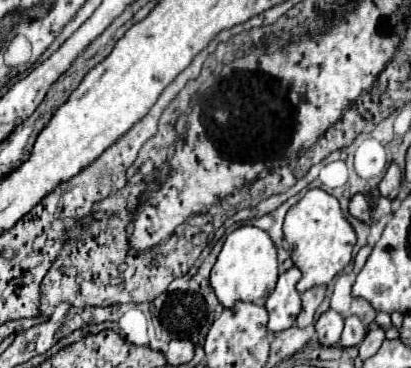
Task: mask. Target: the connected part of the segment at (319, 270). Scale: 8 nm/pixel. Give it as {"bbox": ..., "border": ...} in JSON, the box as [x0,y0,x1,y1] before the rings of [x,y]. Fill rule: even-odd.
{"bbox":[284,188,356,292],"border":[[[312,188],[304,198],[294,204],[284,220],[284,246],[290,250],[294,266],[300,268],[302,278],[296,284],[298,292],[312,286],[326,286],[338,272],[346,268],[352,260],[352,248],[356,244],[356,234],[348,220],[344,218],[338,200],[322,188]]]}

